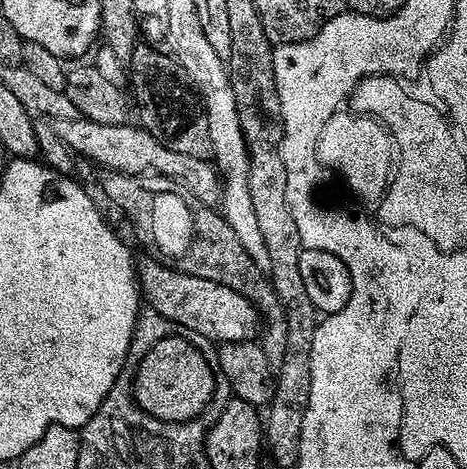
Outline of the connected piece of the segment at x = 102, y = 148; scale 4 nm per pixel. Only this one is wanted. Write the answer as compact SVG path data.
M64 117L54 120L55 135L71 151L92 159L100 168L110 163L115 168L122 167L124 171L142 171L147 168L152 173L169 177L183 191L197 197L205 205L218 208L223 198L221 176L214 162L189 157L189 153L176 153L157 141L157 137L149 134L142 125L97 125L82 117Z

